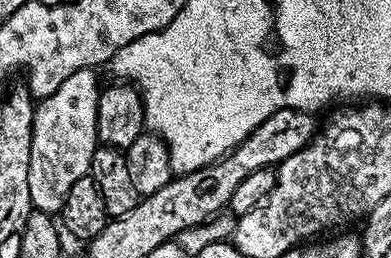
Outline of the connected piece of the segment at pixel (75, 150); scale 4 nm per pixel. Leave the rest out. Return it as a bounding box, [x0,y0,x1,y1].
[29,67,101,216]

